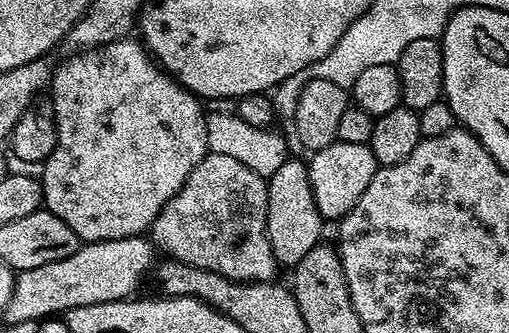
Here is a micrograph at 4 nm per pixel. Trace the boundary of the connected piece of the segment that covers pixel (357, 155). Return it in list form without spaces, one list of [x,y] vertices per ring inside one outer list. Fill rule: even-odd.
[[[338,139],[330,146],[322,146],[322,150],[311,153],[306,163],[310,186],[314,190],[314,202],[320,211],[321,220],[325,222],[339,222],[347,212],[354,210],[354,202],[362,198],[362,193],[366,186],[370,186],[370,178],[374,178],[378,167],[371,143],[342,142]]]

